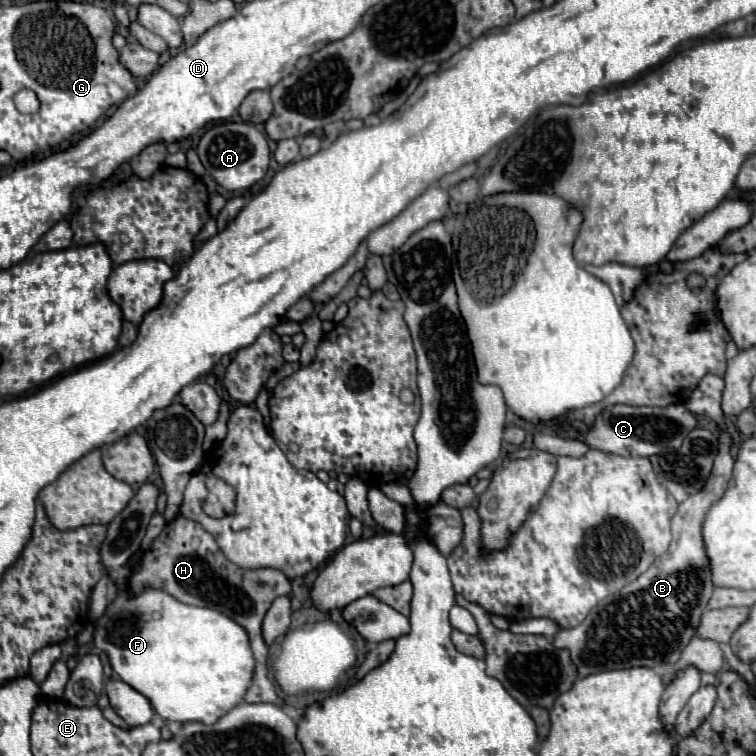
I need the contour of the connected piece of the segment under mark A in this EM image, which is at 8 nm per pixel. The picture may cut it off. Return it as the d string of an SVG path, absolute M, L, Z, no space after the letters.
M220 123L210 127L202 135L196 153L204 169L216 179L218 185L222 185L228 191L246 189L256 181L260 181L266 175L270 161L270 149L266 137L250 123Z

